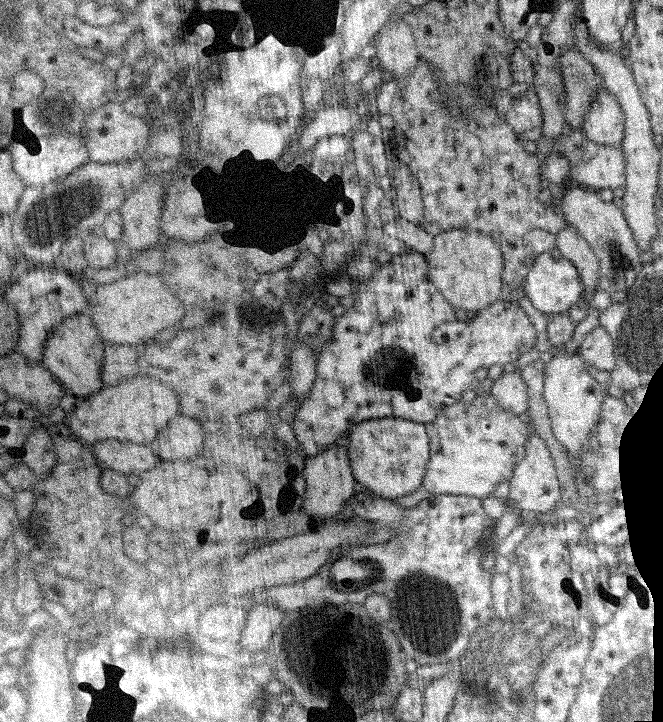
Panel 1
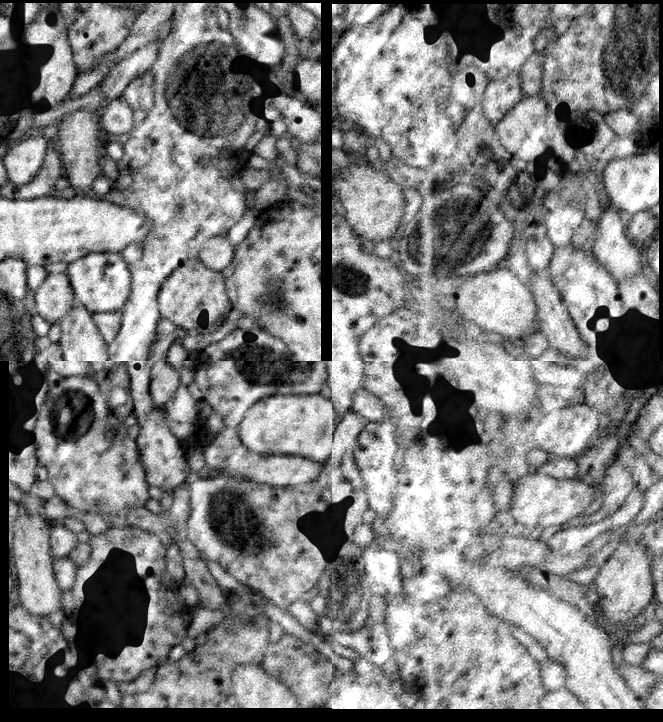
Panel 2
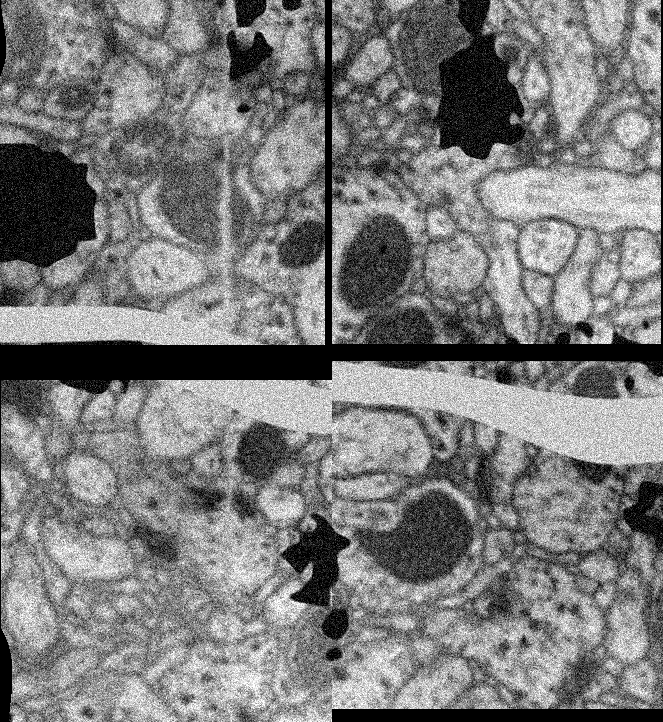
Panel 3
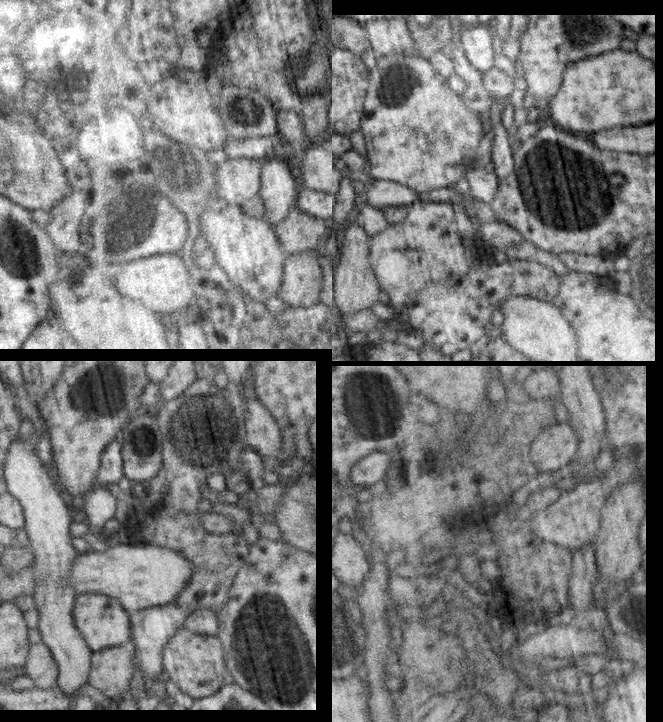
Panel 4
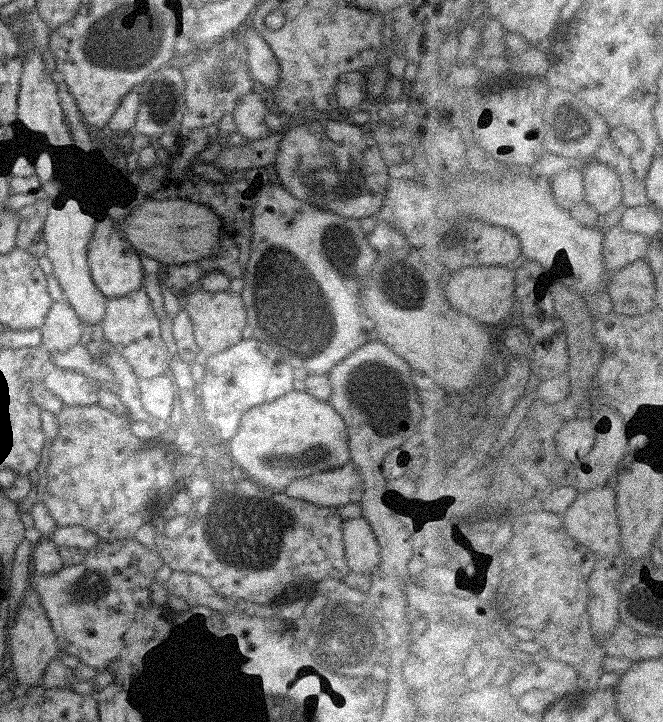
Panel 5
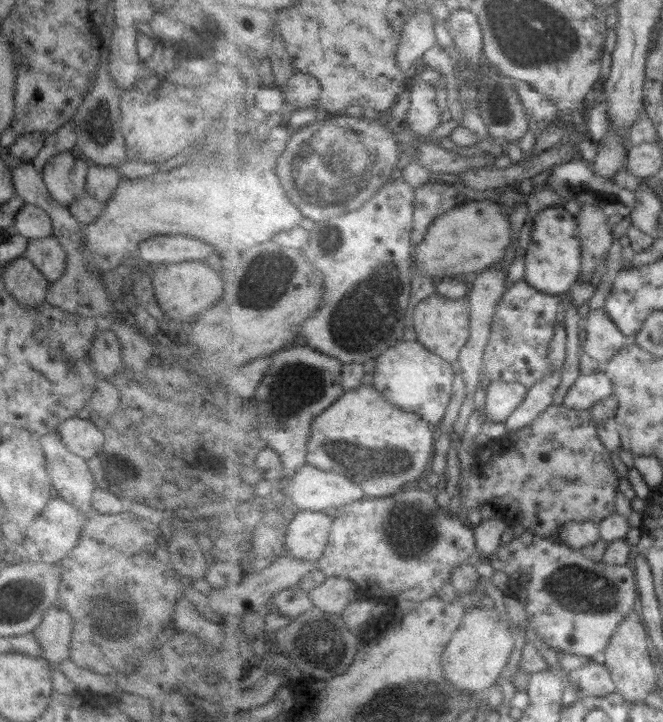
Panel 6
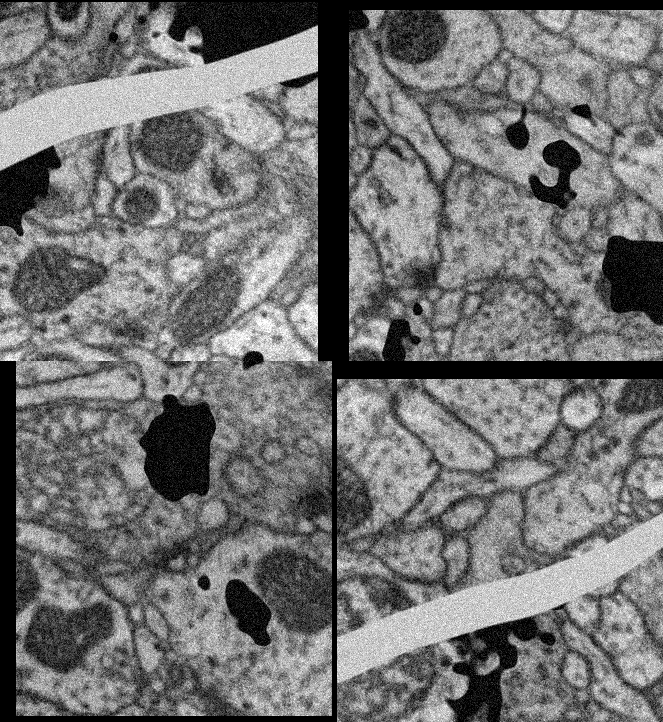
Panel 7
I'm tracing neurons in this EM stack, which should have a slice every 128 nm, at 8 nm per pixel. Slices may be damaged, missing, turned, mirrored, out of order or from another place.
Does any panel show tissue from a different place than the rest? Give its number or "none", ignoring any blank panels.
7

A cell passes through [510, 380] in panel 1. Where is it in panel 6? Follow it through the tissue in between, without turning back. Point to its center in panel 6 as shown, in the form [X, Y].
[502, 399]

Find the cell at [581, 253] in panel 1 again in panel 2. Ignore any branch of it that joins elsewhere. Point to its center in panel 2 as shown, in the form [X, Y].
[53, 297]

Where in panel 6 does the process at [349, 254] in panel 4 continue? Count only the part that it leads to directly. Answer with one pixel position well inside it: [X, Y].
[628, 655]

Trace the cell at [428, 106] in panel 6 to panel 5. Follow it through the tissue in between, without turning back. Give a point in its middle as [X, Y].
[248, 115]

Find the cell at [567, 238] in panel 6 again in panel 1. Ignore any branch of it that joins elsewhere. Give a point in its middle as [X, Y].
[554, 285]

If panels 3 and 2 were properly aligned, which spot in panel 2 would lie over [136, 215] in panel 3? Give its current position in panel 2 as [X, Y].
[516, 249]

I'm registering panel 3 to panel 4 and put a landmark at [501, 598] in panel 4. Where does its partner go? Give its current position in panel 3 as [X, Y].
[141, 635]

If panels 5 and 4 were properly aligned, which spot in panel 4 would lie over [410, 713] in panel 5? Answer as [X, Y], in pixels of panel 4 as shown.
[392, 717]

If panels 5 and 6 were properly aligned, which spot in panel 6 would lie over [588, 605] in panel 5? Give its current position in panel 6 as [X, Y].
[74, 605]

